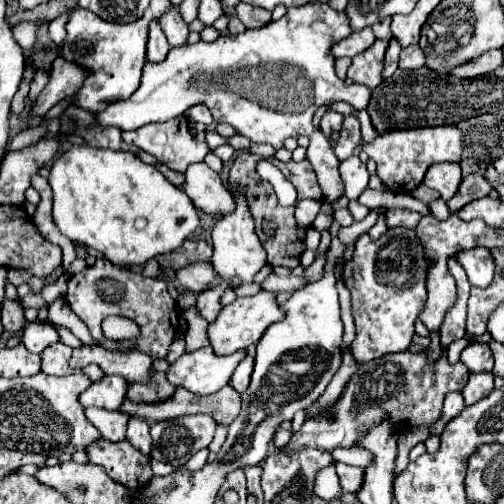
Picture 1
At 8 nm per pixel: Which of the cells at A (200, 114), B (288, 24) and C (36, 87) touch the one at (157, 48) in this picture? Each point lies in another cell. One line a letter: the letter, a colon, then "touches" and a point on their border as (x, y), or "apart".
A: apart
B: touches (160, 61)
C: apart

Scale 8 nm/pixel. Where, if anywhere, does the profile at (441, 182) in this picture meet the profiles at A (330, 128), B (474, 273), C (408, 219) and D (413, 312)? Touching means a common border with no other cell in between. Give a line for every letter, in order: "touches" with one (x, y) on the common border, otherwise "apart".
A: apart
B: apart
C: apart
D: apart

